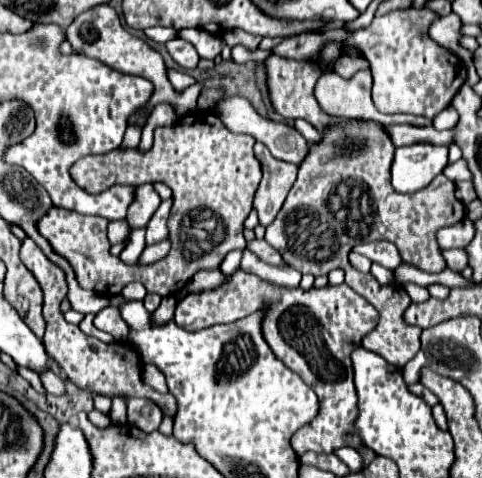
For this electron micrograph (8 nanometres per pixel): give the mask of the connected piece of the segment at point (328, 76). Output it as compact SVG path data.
M327 71L319 77L317 85L315 85L315 99L321 105L321 109L331 115L331 117L339 117L339 119L367 119L367 121L377 121L377 123L409 123L409 125L431 125L431 121L427 121L425 117L417 117L417 115L407 115L407 113L395 113L395 115L385 115L379 113L371 101L371 71L357 71L351 79L343 79L341 75L337 75L335 71Z

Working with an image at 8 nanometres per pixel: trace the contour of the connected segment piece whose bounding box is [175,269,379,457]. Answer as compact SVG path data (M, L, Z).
M237 269L225 283L215 289L199 291L187 295L175 309L175 321L187 331L199 331L219 323L231 323L251 315L255 311L265 313L263 329L265 341L279 361L283 361L291 371L295 371L309 387L315 389L319 397L317 417L301 427L291 445L301 457L307 451L333 453L341 447L363 447L361 437L355 433L355 419L359 415L357 393L353 385L351 351L361 345L361 339L375 329L377 311L353 289L343 285L325 285L321 289L311 287L303 291L301 287L279 287L259 279L257 275Z

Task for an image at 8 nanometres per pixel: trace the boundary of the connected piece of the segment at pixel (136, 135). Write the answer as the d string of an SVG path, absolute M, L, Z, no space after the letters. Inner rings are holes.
M129 125L121 145L123 145L123 149L135 149L139 145L139 139L141 139L141 129L135 129L135 125Z

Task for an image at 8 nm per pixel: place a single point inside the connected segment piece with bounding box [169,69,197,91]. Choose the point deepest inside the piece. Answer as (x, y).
(180, 81)

